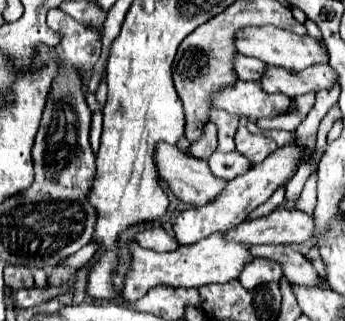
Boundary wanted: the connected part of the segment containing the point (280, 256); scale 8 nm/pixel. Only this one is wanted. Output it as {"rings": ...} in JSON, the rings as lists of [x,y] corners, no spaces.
{"rings":[[[255,246],[255,248],[249,248],[251,256],[253,258],[269,258],[269,260],[275,260],[281,268],[283,268],[283,276],[293,282],[293,284],[317,284],[317,272],[315,268],[307,262],[307,258],[289,248],[289,246]]]}

